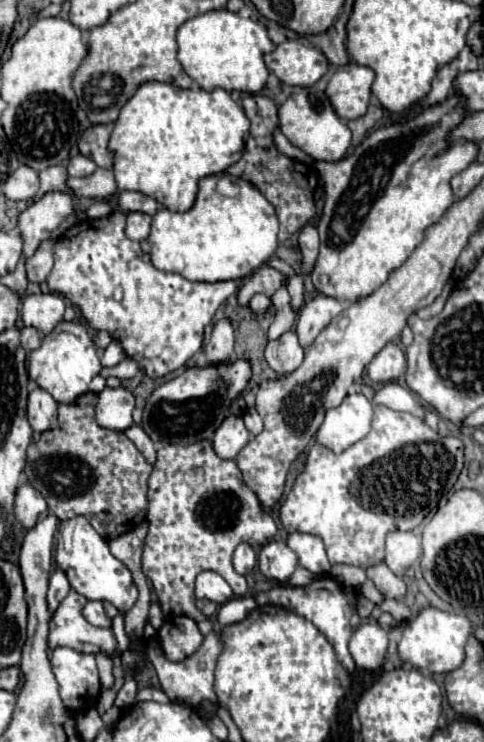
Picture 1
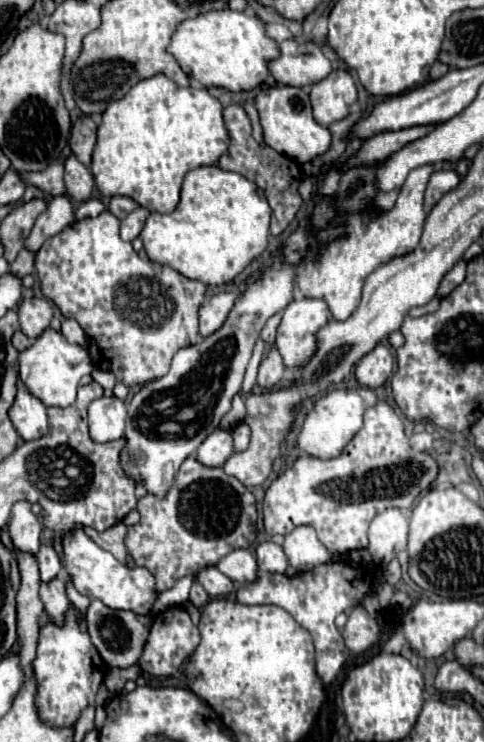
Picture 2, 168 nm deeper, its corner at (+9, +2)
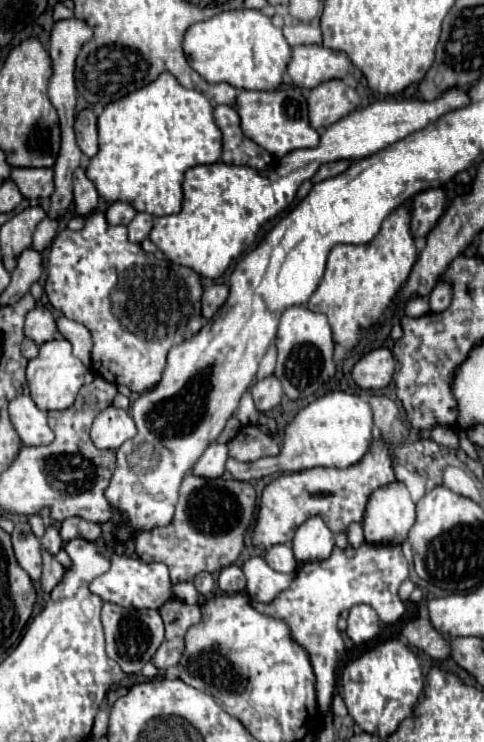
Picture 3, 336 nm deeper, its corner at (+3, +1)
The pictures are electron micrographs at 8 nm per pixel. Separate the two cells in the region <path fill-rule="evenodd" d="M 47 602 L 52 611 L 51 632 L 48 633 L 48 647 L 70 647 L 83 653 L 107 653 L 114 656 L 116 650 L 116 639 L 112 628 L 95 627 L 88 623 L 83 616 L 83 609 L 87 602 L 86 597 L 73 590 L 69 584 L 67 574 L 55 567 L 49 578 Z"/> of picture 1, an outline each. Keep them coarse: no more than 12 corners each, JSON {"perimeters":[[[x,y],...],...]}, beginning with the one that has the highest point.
{"perimeters":[[[55,567],[47,602],[52,612],[71,589],[67,574]],[[71,589],[52,612],[48,647],[114,656],[112,628],[83,616]]]}

